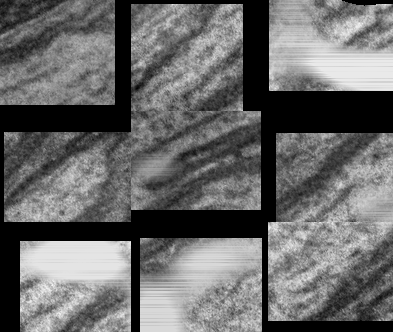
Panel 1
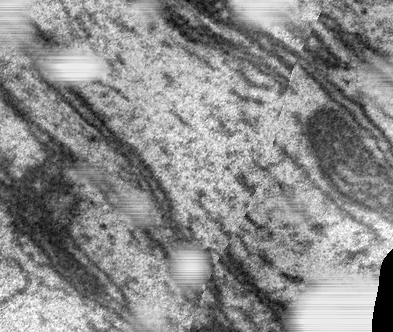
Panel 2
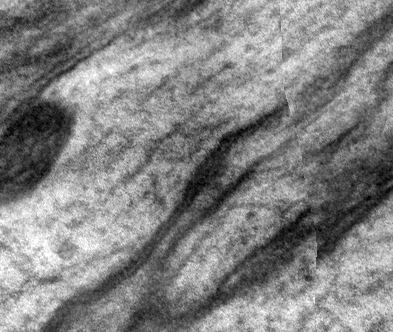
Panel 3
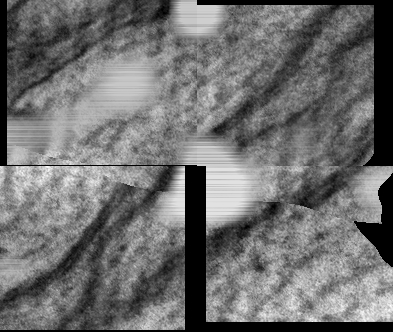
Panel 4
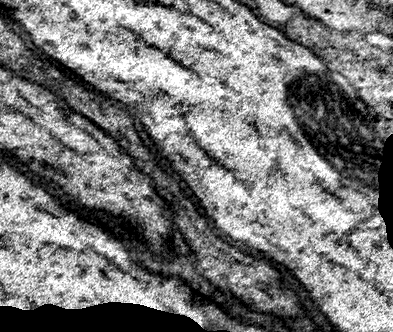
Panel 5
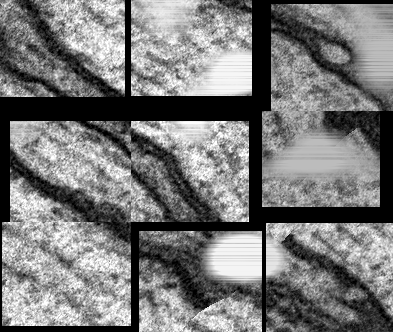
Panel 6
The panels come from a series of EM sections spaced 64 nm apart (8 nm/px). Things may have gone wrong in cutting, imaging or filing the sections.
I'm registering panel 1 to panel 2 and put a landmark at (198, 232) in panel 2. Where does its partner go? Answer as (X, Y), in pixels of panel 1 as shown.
(390, 237)

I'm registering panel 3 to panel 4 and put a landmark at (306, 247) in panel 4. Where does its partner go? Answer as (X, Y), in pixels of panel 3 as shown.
(356, 285)

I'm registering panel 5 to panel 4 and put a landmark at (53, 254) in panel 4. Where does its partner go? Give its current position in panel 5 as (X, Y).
(231, 223)

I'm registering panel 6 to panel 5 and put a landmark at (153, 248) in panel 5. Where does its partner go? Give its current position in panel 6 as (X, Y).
(207, 294)

